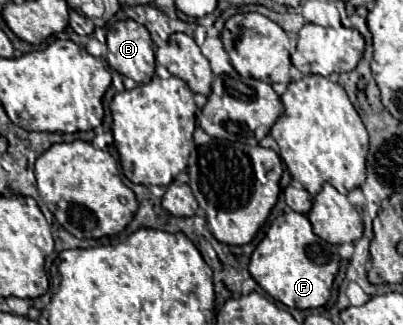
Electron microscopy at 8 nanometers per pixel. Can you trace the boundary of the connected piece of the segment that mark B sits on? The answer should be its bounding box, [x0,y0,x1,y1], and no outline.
[106,20,156,84]

